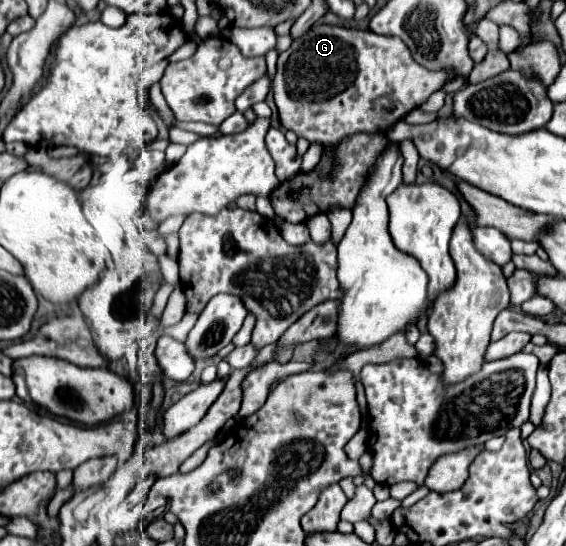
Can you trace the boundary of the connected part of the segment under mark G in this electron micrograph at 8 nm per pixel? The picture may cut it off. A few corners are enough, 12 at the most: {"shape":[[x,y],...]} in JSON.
{"shape":[[314,25],[280,53],[280,125],[386,133],[452,75],[398,37]]}

